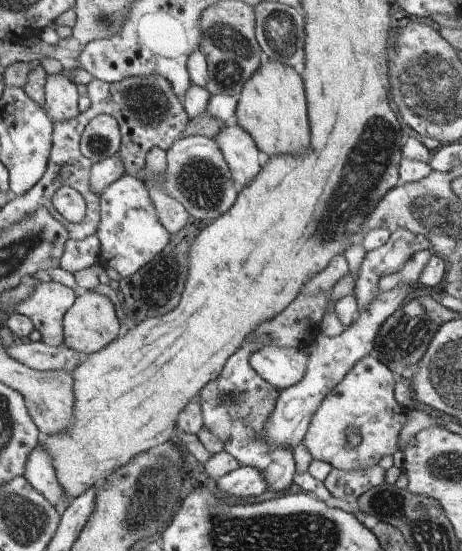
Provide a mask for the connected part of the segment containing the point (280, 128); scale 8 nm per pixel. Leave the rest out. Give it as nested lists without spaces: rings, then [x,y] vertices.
[[[265,58],[237,97],[235,114],[260,150],[269,156],[305,152],[311,143],[308,104],[301,75],[293,67]]]

